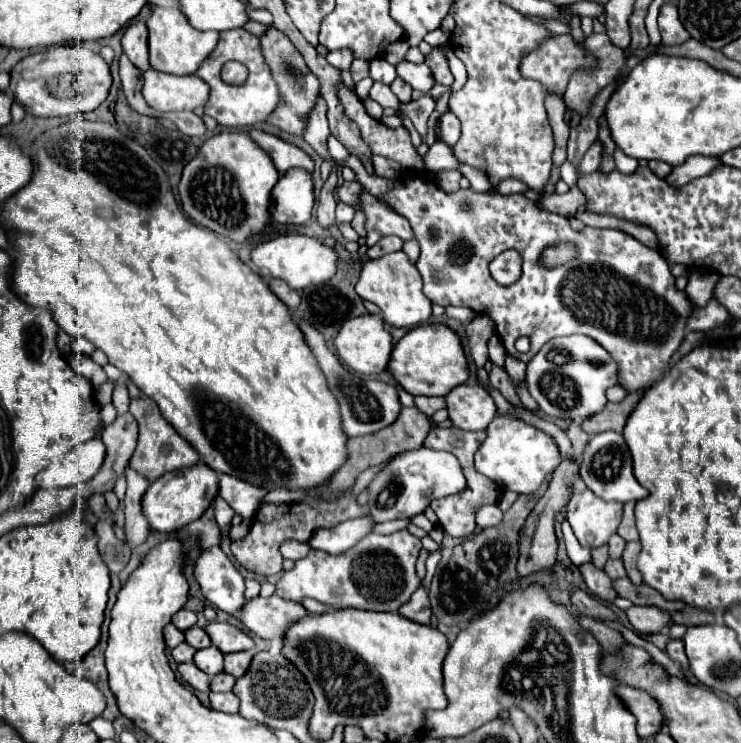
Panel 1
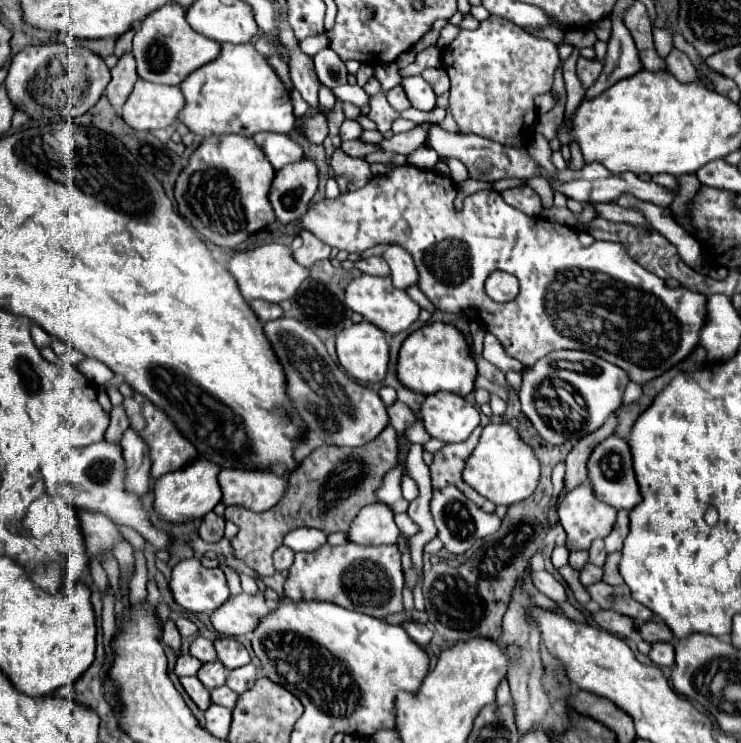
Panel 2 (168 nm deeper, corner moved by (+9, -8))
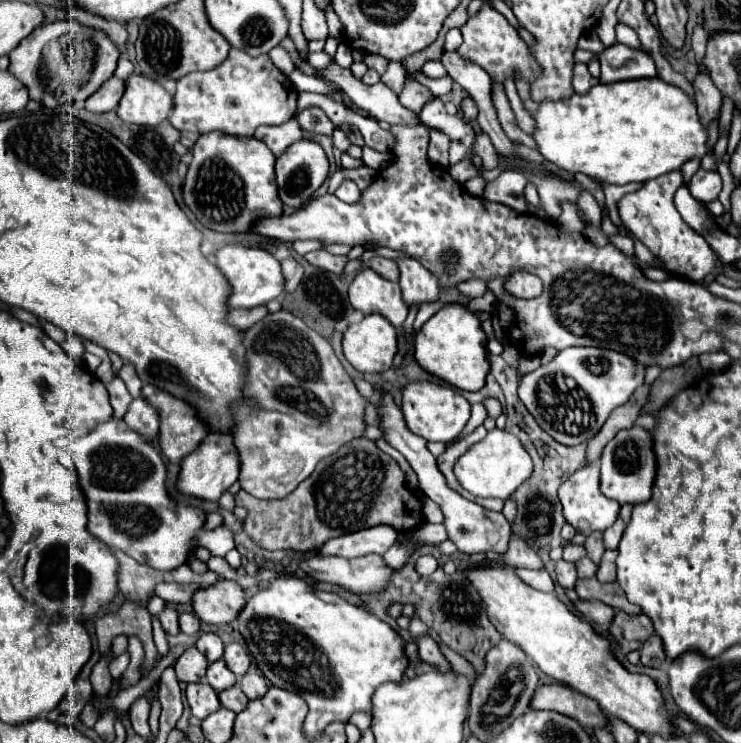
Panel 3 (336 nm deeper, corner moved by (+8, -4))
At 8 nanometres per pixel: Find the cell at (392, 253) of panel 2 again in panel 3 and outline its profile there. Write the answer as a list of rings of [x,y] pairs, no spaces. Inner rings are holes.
[[[405,258],[397,260],[399,270],[401,270],[401,292],[407,302],[407,306],[421,306],[427,302],[437,302],[441,286],[437,282],[435,274],[429,274],[417,260]]]

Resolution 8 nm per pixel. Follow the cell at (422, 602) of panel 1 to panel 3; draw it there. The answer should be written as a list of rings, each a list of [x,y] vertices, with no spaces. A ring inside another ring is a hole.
[[[429,634],[421,636],[421,640],[419,640],[419,658],[421,658],[423,662],[435,666],[435,668],[441,670],[441,672],[453,672],[451,664],[445,660],[445,656],[441,654],[437,642],[435,642]]]

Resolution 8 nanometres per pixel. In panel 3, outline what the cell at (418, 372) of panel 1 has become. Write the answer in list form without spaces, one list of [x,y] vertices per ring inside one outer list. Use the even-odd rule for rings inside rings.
[[[445,304],[423,324],[421,332],[415,336],[415,360],[443,382],[459,390],[477,392],[485,386],[485,378],[489,374],[489,354],[485,344],[487,336],[477,314],[467,310],[463,304]]]

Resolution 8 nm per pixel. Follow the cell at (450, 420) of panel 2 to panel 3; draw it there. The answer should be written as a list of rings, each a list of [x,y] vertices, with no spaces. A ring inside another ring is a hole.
[[[409,382],[401,390],[401,412],[405,418],[407,428],[425,438],[427,442],[451,442],[455,440],[461,430],[465,428],[469,416],[471,416],[471,406],[469,402],[459,394],[457,388],[439,384],[439,382]]]

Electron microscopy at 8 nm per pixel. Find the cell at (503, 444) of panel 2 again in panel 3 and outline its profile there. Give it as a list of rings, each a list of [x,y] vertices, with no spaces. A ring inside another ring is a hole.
[[[493,428],[485,440],[473,444],[453,466],[453,472],[459,480],[459,484],[471,492],[473,496],[485,496],[485,498],[509,498],[533,472],[533,462],[525,448],[521,446],[519,438],[509,434],[507,430]]]

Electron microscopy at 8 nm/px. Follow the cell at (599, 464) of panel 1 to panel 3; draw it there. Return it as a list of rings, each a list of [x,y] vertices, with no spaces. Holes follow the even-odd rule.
[[[631,426],[617,432],[605,446],[601,456],[601,492],[619,504],[639,504],[651,498],[651,488],[657,476],[657,460],[653,452],[651,432],[641,426]]]

